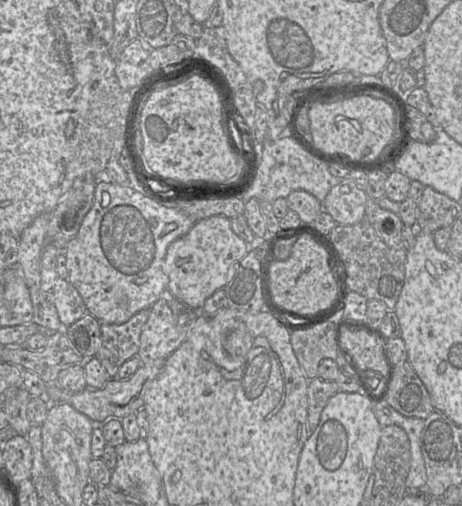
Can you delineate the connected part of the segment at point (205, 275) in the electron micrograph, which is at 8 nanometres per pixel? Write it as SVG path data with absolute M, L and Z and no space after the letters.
M215 215L202 219L167 249L163 264L169 278L167 290L191 309L200 311L206 299L230 281L236 264L249 250L250 246L231 229L229 218Z

